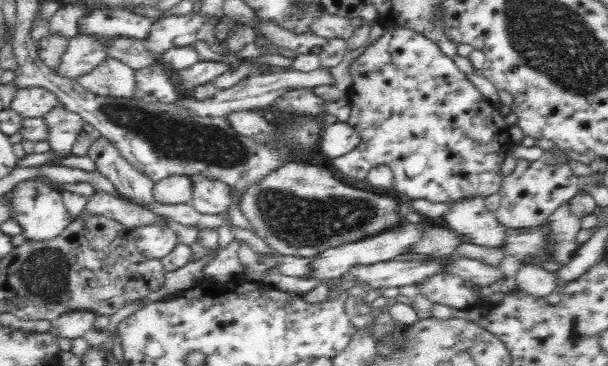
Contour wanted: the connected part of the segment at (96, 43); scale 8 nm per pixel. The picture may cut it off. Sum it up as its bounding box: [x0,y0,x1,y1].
[57,34,108,79]

